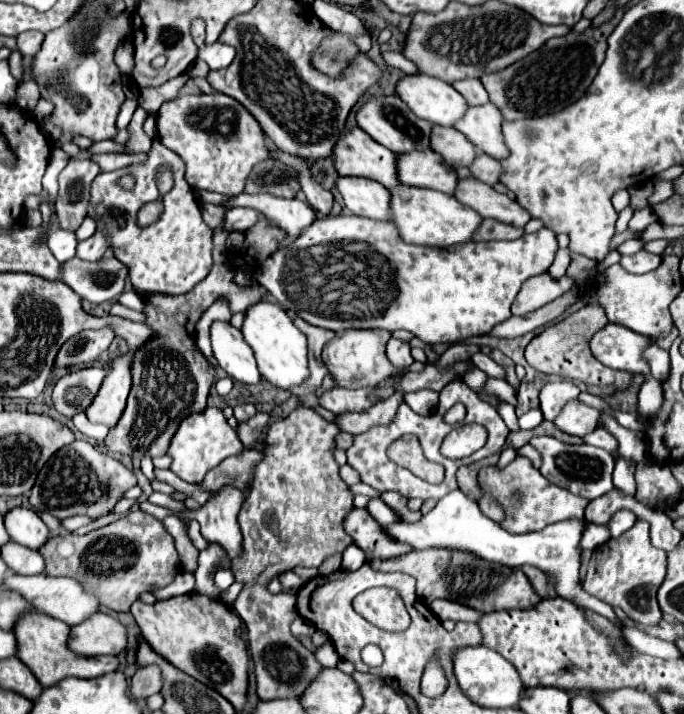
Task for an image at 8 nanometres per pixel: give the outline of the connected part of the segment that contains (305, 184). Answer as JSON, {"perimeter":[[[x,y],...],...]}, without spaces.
{"perimeter":[[[270,151],[270,157],[284,163],[284,165],[288,165],[288,167],[292,167],[296,171],[296,179],[300,183],[300,189],[306,195],[306,201],[318,211],[318,215],[326,217],[330,213],[330,209],[332,209],[334,197],[332,197],[330,191],[322,189],[322,185],[314,181],[314,177],[312,177],[312,173],[308,169],[308,163],[304,159],[300,159],[300,157],[288,155],[284,151]]]}

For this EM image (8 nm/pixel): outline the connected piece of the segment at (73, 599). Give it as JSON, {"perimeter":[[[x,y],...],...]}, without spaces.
{"perimeter":[[[12,573],[8,575],[8,579],[4,579],[4,587],[10,587],[10,591],[20,591],[20,595],[24,595],[24,599],[28,599],[28,603],[32,603],[32,607],[36,607],[38,613],[60,619],[70,627],[98,611],[98,599],[94,595],[88,595],[80,587],[80,583],[68,577],[50,577],[46,573],[40,573],[36,577],[24,577],[24,575]]]}

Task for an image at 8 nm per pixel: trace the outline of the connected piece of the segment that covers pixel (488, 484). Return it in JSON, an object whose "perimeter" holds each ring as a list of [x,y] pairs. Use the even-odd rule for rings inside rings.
{"perimeter":[[[516,457],[512,463],[508,463],[504,469],[500,469],[498,465],[492,467],[482,467],[478,473],[478,487],[482,489],[482,495],[492,495],[492,499],[504,509],[504,521],[500,523],[504,529],[512,531],[512,533],[530,533],[530,531],[542,531],[546,525],[550,523],[558,523],[558,521],[566,521],[566,519],[582,519],[584,517],[584,509],[588,505],[586,499],[572,495],[570,491],[556,487],[552,483],[548,483],[548,479],[544,479],[540,475],[538,469],[532,467],[532,463],[526,457]],[[516,491],[520,491],[520,499],[510,499]]]}

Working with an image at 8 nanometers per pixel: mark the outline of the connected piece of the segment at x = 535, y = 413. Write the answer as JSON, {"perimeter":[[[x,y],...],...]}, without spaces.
{"perimeter":[[[532,409],[532,411],[528,411],[528,413],[524,413],[520,419],[518,419],[518,425],[520,425],[520,429],[534,429],[534,427],[538,427],[540,423],[542,423],[542,413],[540,413],[540,409]]]}

